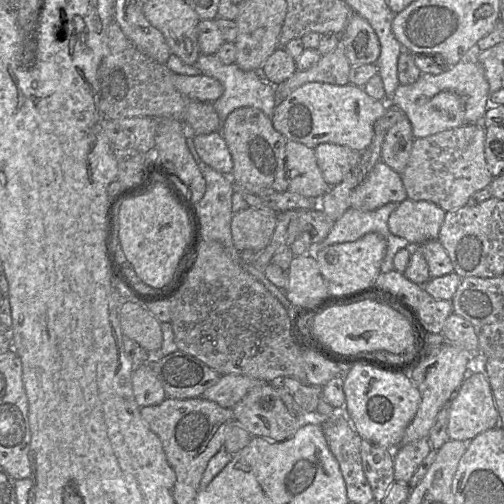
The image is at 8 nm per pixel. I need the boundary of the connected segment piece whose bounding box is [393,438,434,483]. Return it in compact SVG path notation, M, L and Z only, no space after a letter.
M422 438L401 447L394 456L395 481L409 483L419 465L433 448L429 438Z

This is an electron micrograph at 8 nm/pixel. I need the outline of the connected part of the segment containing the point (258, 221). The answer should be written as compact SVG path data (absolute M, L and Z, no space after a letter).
M248 207L233 214L231 234L235 249L260 252L270 242L277 225L277 215L265 215Z

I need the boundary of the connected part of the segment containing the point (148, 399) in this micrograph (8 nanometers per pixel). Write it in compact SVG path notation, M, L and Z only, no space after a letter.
M148 363L135 366L132 374L132 389L140 408L159 405L166 399L161 382Z

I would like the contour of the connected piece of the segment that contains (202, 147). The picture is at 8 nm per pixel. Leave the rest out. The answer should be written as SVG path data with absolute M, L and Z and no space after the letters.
M220 131L193 134L193 143L198 156L205 164L222 175L231 175L232 157Z

